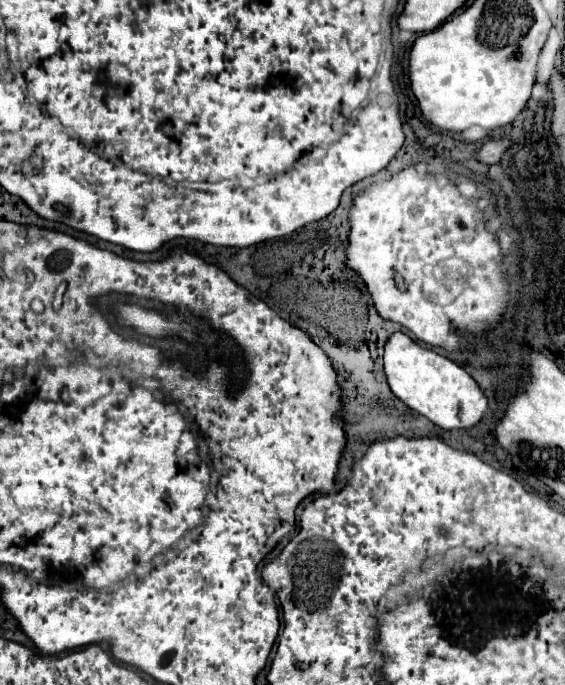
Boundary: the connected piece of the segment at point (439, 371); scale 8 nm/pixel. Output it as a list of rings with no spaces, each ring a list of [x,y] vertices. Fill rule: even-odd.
[[[396,332],[386,342],[384,372],[392,392],[412,410],[432,420],[444,430],[470,430],[488,410],[488,398],[476,384],[476,380],[446,356],[420,346],[410,336]]]

